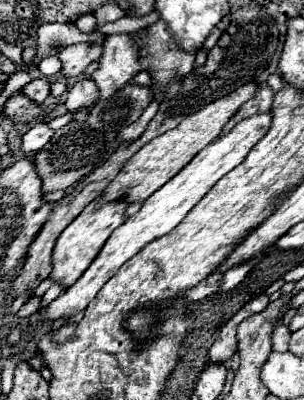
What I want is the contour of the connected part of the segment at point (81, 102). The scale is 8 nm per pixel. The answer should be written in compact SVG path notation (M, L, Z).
M82 78L74 86L68 88L64 106L70 112L74 112L74 110L78 110L82 106L88 106L88 104L96 102L96 98L98 98L98 86L94 84L94 80L92 78Z

